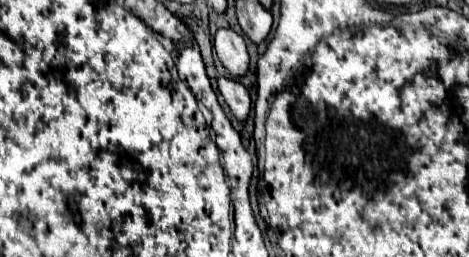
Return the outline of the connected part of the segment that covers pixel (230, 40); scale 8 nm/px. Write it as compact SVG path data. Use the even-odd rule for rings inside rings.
M218 30L214 36L214 48L216 54L222 62L222 66L232 74L232 76L246 76L250 58L246 44L242 36L238 36L234 30Z

